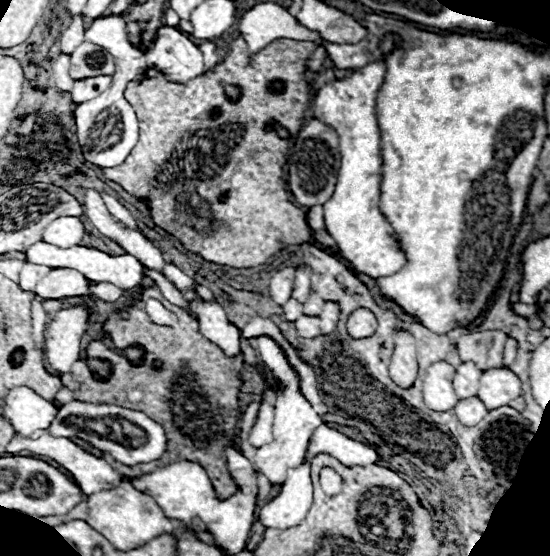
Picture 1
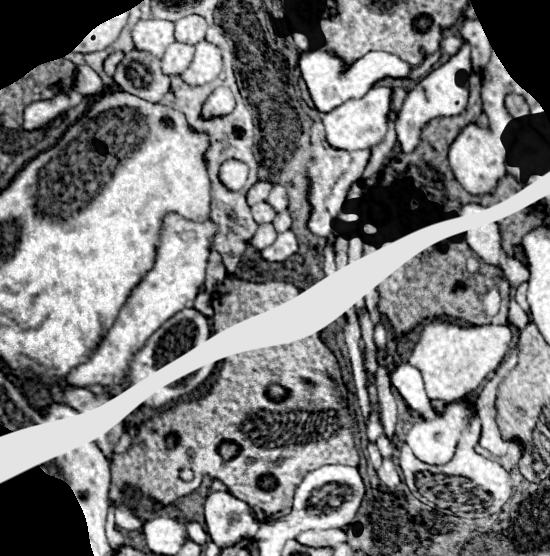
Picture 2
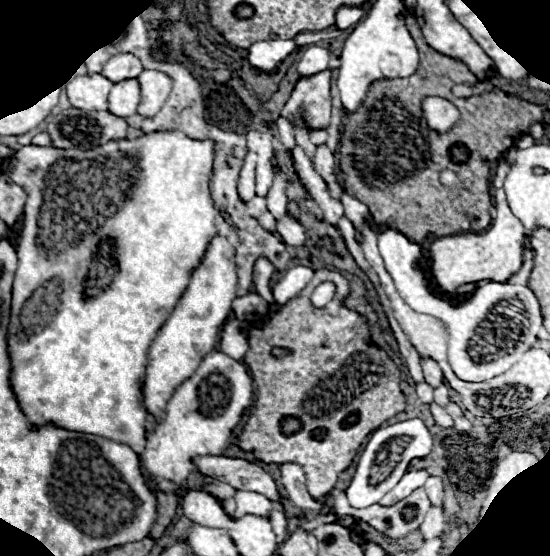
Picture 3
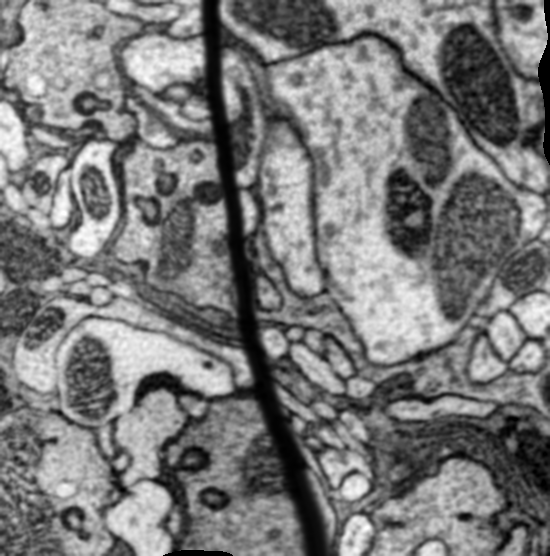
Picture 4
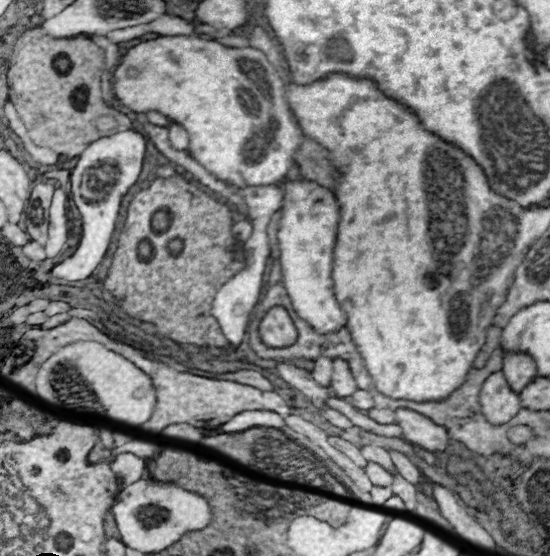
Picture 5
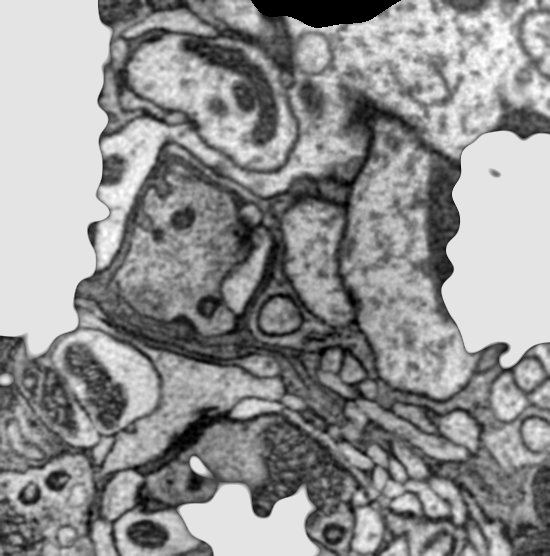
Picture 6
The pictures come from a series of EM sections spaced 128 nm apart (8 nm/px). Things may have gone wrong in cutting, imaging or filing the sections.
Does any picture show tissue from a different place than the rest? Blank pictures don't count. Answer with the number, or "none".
none

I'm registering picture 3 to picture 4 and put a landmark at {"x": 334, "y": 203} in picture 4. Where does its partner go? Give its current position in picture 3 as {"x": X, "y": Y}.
{"x": 163, "y": 289}

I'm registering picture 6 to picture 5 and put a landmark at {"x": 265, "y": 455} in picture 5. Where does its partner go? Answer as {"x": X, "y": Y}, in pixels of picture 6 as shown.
{"x": 272, "y": 439}

